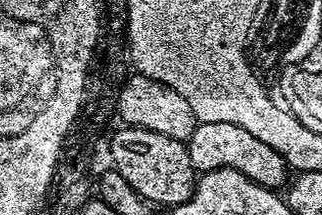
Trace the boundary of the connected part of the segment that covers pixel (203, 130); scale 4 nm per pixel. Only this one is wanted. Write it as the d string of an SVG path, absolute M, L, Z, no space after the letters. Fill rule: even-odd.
M199 122L192 130L186 149L192 158L195 173L198 174L231 168L244 174L252 182L275 190L281 189L288 180L286 159L276 150L272 150L272 146L260 142L260 138L248 134L248 130L241 126L232 126L232 122Z

